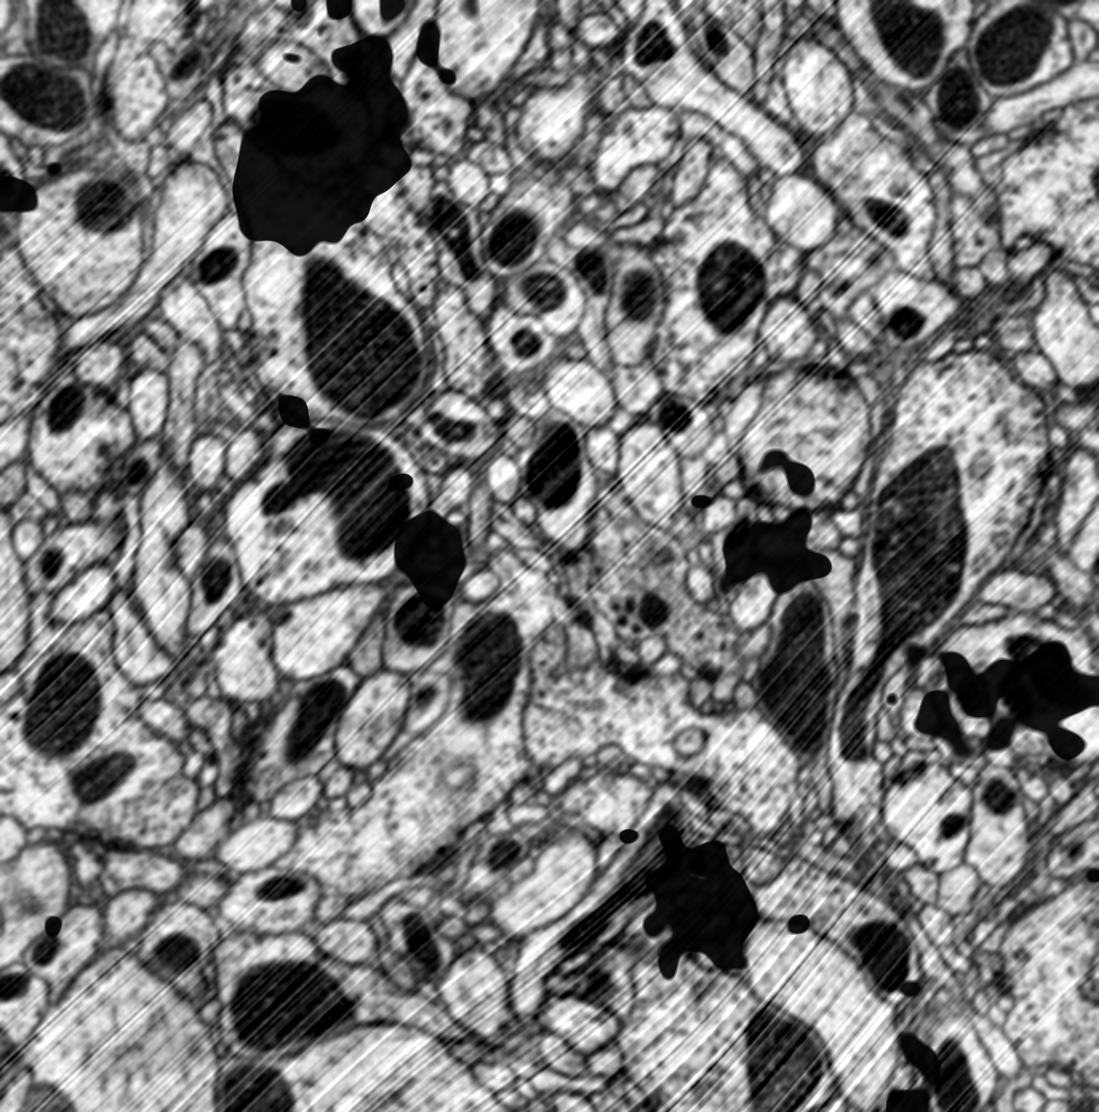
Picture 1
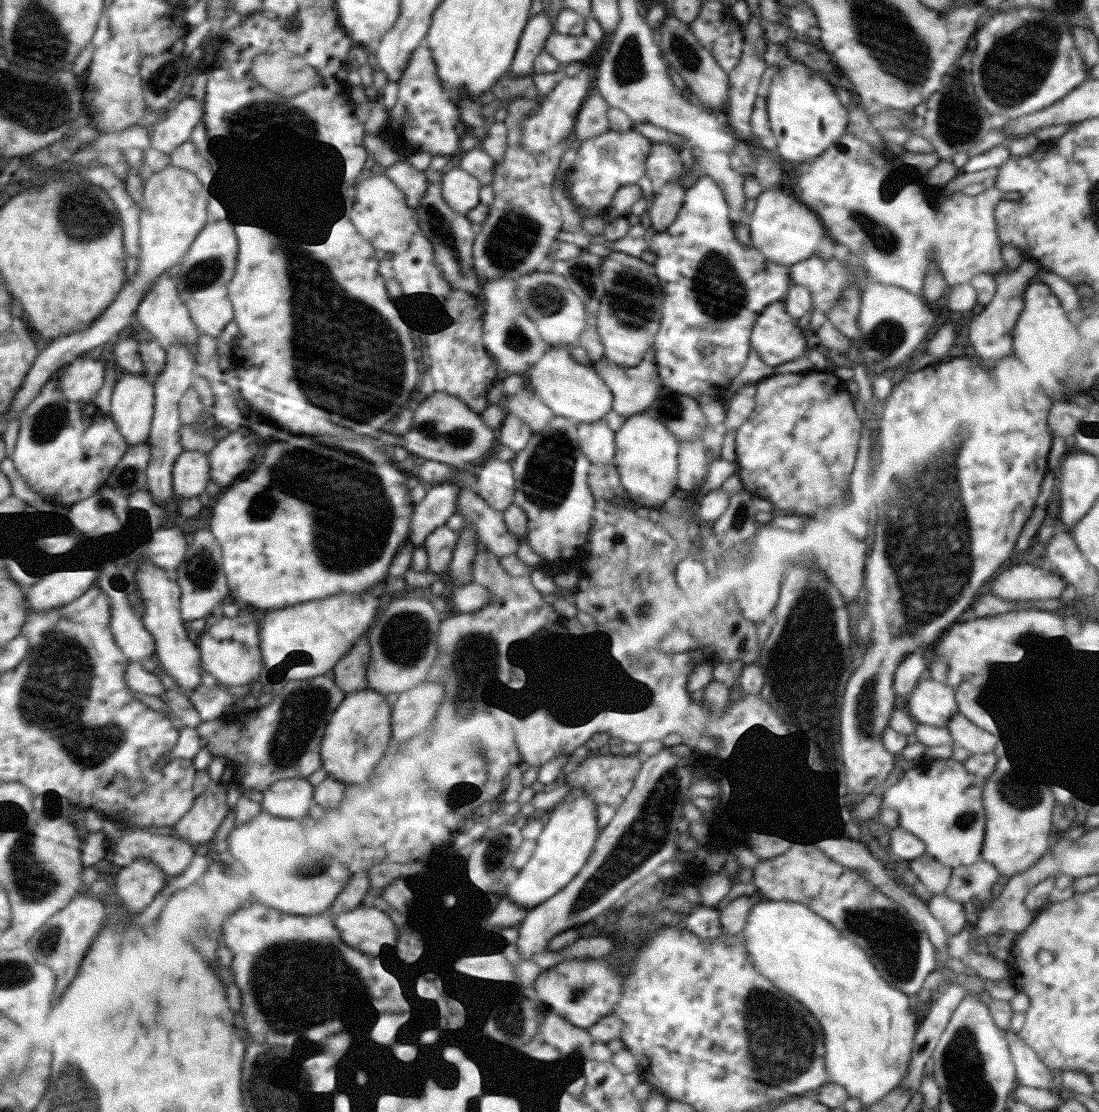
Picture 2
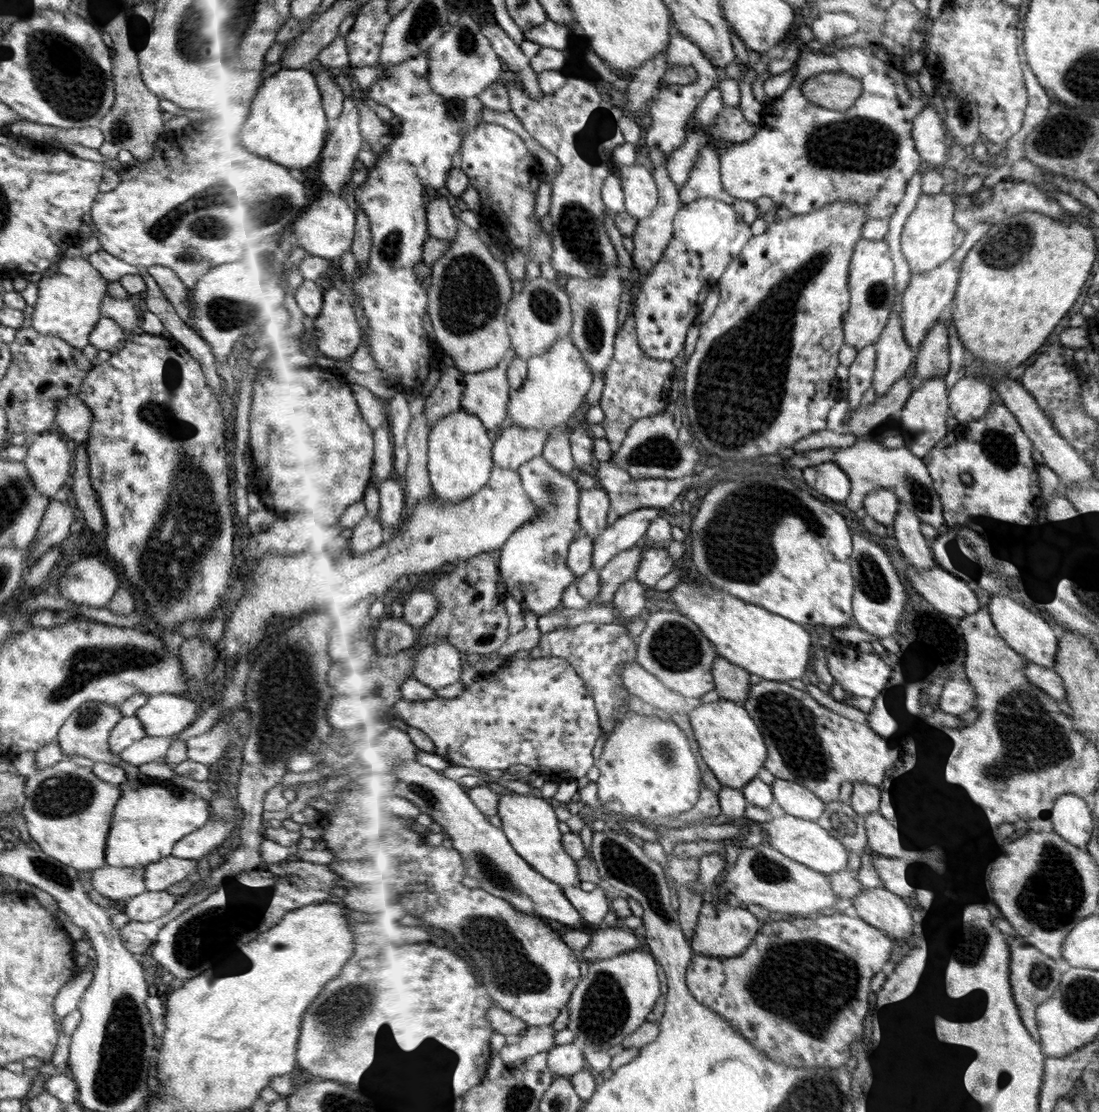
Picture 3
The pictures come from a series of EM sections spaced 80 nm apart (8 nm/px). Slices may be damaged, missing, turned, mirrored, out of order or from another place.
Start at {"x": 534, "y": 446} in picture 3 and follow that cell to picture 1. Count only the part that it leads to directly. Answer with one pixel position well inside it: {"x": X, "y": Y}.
{"x": 603, "y": 449}

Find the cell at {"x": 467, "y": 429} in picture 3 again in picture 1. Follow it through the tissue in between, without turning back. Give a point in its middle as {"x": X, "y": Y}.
{"x": 649, "y": 475}

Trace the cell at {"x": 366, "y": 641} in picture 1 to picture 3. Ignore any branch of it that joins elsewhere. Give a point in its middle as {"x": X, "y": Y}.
{"x": 731, "y": 682}

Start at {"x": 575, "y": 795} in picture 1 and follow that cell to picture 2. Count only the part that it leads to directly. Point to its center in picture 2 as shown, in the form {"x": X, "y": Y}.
{"x": 608, "y": 780}

